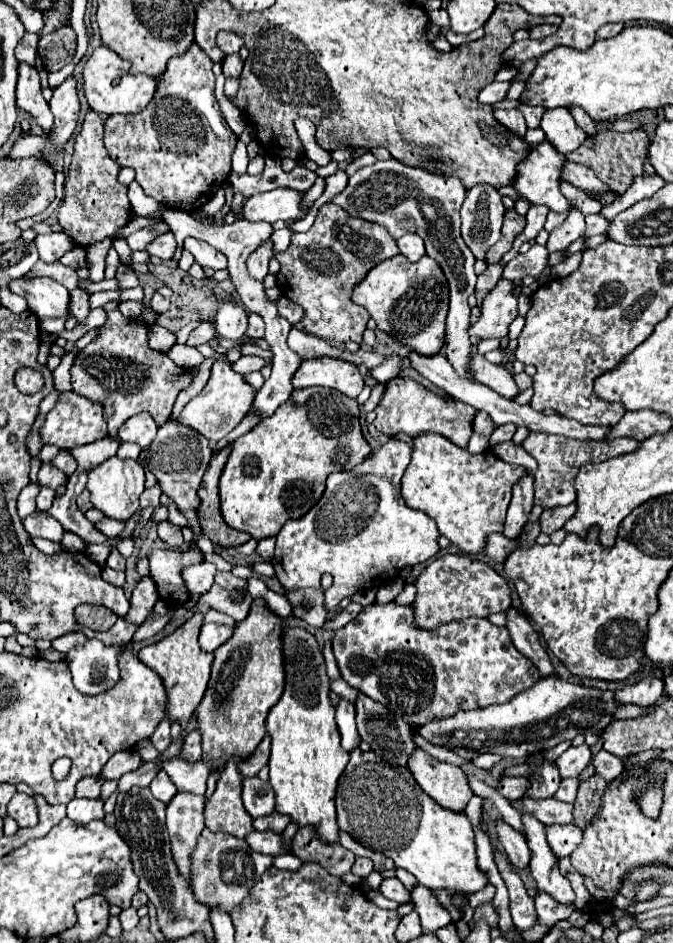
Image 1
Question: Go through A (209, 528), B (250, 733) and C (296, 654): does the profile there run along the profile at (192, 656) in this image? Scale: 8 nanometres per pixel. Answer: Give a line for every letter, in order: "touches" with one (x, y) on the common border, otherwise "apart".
A: apart
B: touches (207, 682)
C: apart

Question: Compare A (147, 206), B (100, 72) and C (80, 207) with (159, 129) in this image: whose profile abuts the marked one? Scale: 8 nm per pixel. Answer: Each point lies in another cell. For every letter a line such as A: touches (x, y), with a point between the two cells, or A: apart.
A: touches (149, 195)
B: touches (139, 110)
C: touches (106, 149)

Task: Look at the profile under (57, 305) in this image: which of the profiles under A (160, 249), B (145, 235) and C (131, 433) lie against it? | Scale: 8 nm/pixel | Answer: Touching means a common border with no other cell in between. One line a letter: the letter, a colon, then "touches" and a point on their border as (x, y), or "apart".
A: apart
B: apart
C: apart

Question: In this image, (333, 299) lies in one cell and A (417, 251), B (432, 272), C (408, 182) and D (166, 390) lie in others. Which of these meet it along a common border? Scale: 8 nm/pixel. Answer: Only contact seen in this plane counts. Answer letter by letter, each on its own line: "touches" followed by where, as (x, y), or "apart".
A: touches (397, 246)
B: touches (361, 281)
C: touches (365, 219)
D: apart

